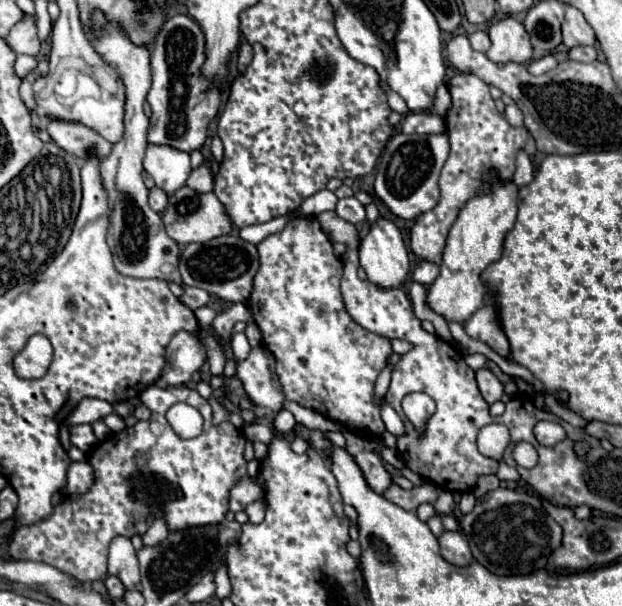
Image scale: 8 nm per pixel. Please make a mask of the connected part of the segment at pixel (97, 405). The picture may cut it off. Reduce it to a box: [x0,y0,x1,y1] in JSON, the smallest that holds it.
[60,399,112,449]

